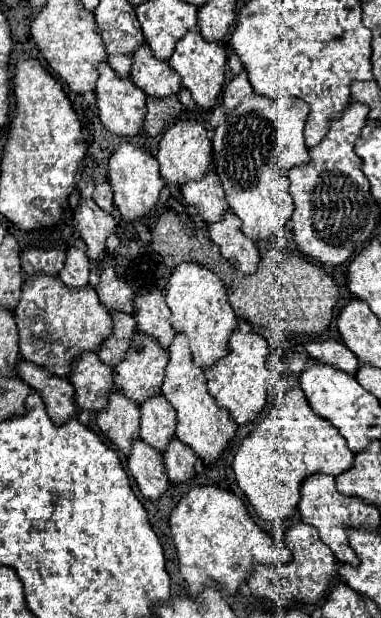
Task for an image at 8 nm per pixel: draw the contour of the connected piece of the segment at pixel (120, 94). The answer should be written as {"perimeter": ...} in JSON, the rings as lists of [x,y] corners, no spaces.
{"perimeter":[[[107,62],[99,64],[99,80],[95,86],[95,96],[97,96],[97,110],[99,118],[105,124],[107,130],[111,130],[117,136],[135,136],[141,130],[143,118],[145,118],[145,100],[147,96],[131,78],[121,78]]]}

